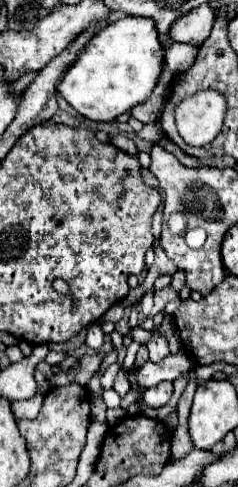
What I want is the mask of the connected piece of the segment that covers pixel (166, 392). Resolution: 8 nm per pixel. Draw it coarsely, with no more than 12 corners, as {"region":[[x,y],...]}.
{"region":[[160,383],[144,391],[150,407],[170,401],[172,383]]}

